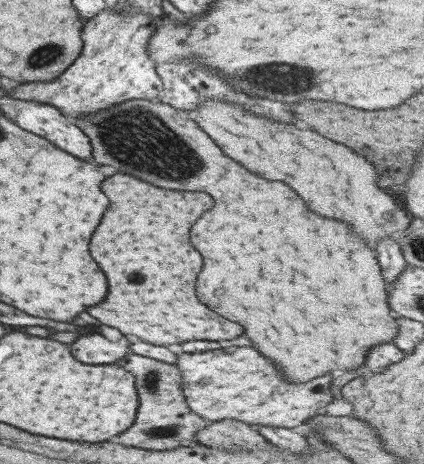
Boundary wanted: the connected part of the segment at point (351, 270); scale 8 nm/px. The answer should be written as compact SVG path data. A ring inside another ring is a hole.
M162 99L129 100L92 112L92 114L88 114L83 118L75 118L73 124L80 128L81 132L84 132L89 139L92 148L91 157L97 164L107 164L107 166L119 164L123 168L121 172L127 172L127 174L131 174L131 176L135 176L135 178L139 178L143 182L149 182L153 186L171 188L171 190L193 190L193 192L197 190L197 192L205 192L205 194L209 194L213 198L213 202L215 202L215 216L213 218L199 218L189 230L191 246L197 252L201 252L201 258L203 258L203 268L201 268L201 272L197 276L197 282L195 282L197 300L201 300L201 304L205 304L209 310L217 312L219 316L223 316L223 318L227 318L227 320L231 320L235 324L241 324L245 334L251 340L251 346L261 356L265 356L267 360L277 364L287 382L309 382L309 380L313 380L317 376L323 376L323 374L335 370L335 368L337 370L353 370L353 368L363 364L363 360L365 360L365 356L367 356L371 346L392 342L396 337L398 331L396 316L387 308L385 290L383 290L385 282L383 282L383 278L379 274L379 266L377 266L375 254L369 248L365 248L365 244L359 238L351 236L345 224L335 222L335 220L325 220L325 218L309 212L307 206L303 204L303 200L293 190L289 190L285 184L263 180L263 178L247 172L245 168L241 168L237 162L233 162L227 156L223 156L223 152L213 144L213 140L195 124L192 113L176 110L176 108L168 104L163 104ZM159 140L161 140L161 148L155 146Z

